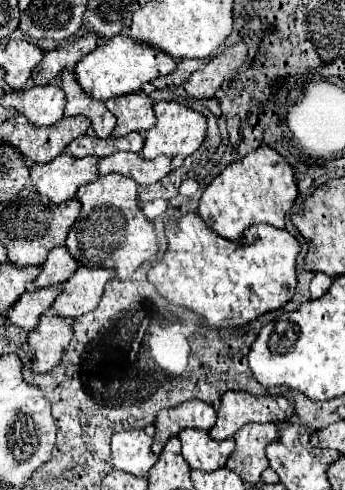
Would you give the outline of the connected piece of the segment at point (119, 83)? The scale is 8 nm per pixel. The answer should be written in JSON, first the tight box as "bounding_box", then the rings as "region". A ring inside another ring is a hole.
{"bounding_box":[74,34,176,100],"region":[[[118,34],[110,40],[102,40],[94,52],[86,54],[74,66],[78,84],[98,100],[108,100],[114,96],[124,96],[130,92],[138,92],[142,84],[166,76],[176,68],[176,60],[166,56],[166,52],[158,52],[158,48],[150,48],[148,44],[134,44],[134,38]]]}

